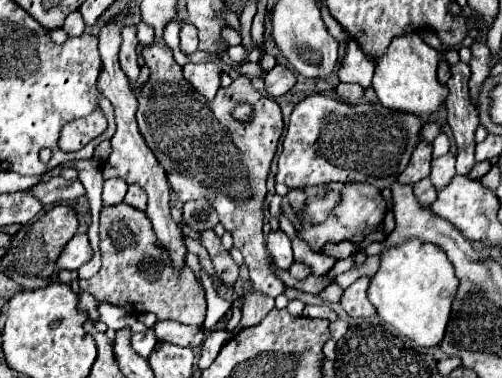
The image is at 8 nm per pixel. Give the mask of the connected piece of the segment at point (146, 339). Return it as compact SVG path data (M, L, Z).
M148 329L146 333L136 333L136 335L132 335L132 349L134 349L140 357L146 359L146 357L152 353L156 341L158 341L158 339L156 339L154 331Z

